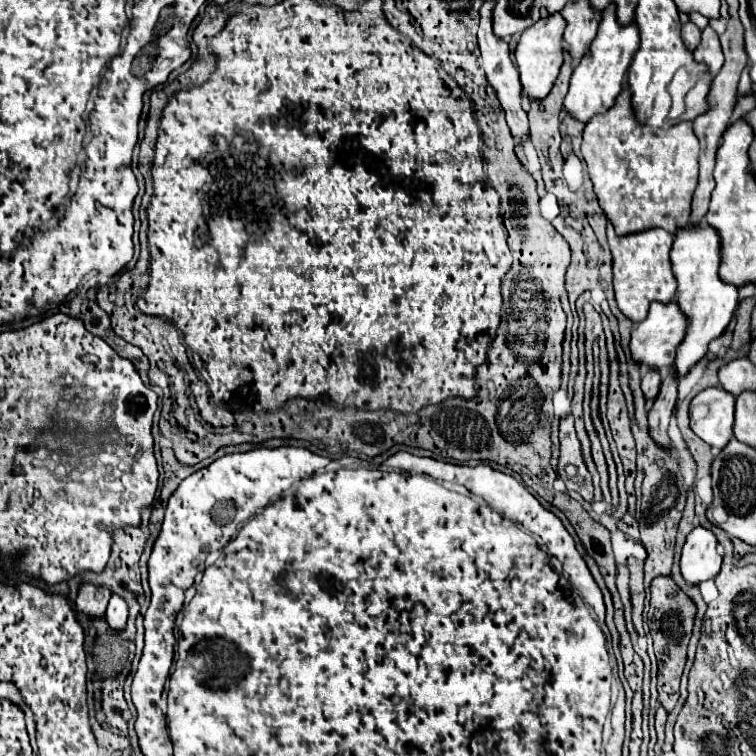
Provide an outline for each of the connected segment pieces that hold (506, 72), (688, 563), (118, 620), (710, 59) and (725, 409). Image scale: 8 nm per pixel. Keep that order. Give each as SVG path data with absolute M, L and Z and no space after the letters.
M483 4L481 6L479 48L481 48L481 56L483 56L483 68L485 68L485 74L487 74L487 82L497 92L497 98L501 102L501 108L507 114L507 124L511 128L511 134L515 136L517 142L525 142L527 136L529 136L529 124L527 124L527 112L521 108L521 102L519 102L519 94L521 94L521 88L519 88L521 86L519 72L517 72L515 64L511 62L507 42L503 42L503 40L499 40L499 38L493 36L493 30L491 30L491 10L493 10L493 4Z
M697 524L687 536L681 554L681 572L689 584L701 584L703 580L715 576L721 568L721 554L717 552L715 534Z
M117 594L111 596L107 612L105 612L105 620L107 620L111 630L115 630L115 632L123 632L125 630L125 624L127 624L127 604L125 604L125 600L121 600L121 596L117 596Z
M705 28L701 44L693 52L693 58L695 58L695 62L705 64L709 68L711 76L715 76L721 70L721 66L723 66L723 52L721 52L719 36L711 28Z
M721 386L707 388L691 400L691 430L713 448L725 448L733 438L735 396Z

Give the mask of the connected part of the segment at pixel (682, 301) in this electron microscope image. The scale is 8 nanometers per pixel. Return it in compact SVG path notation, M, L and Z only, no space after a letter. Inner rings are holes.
M705 222L677 228L675 242L671 248L671 264L679 284L677 302L683 308L683 312L687 312L687 316L691 318L691 328L687 328L687 336L679 346L679 354L675 358L675 370L679 376L683 376L697 360L705 356L709 342L719 338L727 328L739 304L739 288L719 278L721 238L719 232Z

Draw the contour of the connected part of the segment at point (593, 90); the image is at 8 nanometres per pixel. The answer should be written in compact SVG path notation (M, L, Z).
M611 2L603 12L601 12L601 24L595 40L591 42L589 52L581 58L581 62L575 66L573 76L571 76L571 86L565 96L565 108L583 124L591 120L591 116L605 112L611 108L615 102L615 96L621 92L625 72L635 56L635 50L639 50L639 26L637 22L619 24L617 16L617 6Z

